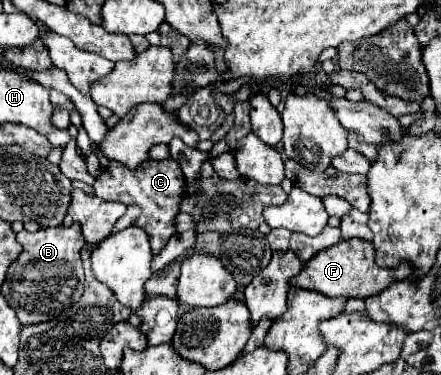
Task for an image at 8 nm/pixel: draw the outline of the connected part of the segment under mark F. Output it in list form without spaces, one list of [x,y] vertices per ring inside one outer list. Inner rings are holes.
[[[343,240],[337,246],[331,246],[329,250],[321,250],[321,254],[315,254],[301,270],[301,274],[297,274],[295,278],[291,278],[291,286],[297,288],[305,288],[305,290],[313,290],[331,298],[343,296],[343,298],[369,298],[379,294],[381,290],[385,290],[387,286],[391,286],[393,282],[399,280],[407,280],[411,276],[411,268],[407,262],[403,262],[399,268],[379,268],[375,264],[375,248],[371,242],[367,240]]]

